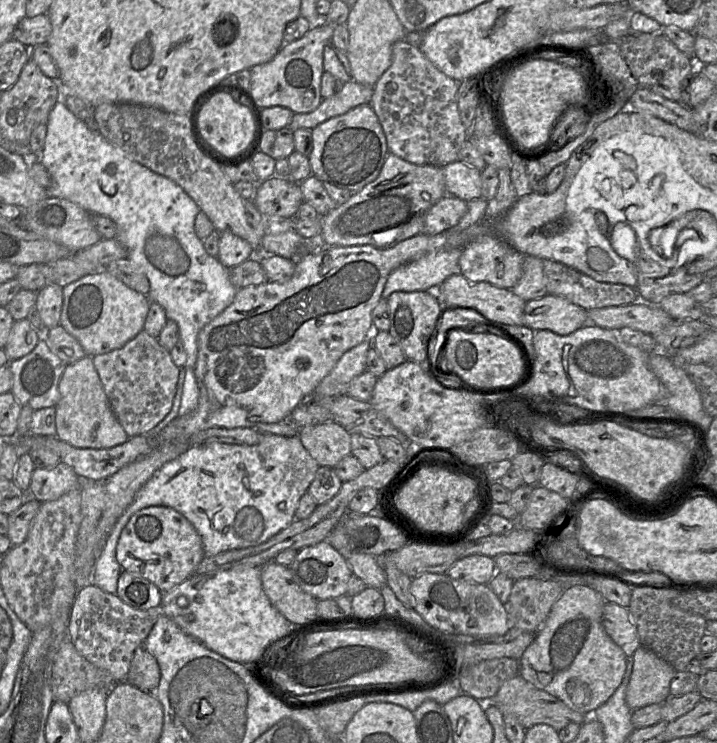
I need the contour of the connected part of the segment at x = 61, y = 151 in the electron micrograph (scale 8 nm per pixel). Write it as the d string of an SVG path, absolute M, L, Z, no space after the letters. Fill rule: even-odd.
M63 100L57 101L49 113L46 139L41 157L41 163L49 172L52 180L50 187L46 189L48 197L67 199L91 214L100 214L102 216L109 217L116 224L117 234L115 239L125 247L125 249L127 250L127 258L142 268L150 282L150 291L147 295L149 300L161 305L165 310L167 319L173 320L177 323L179 328L179 337L183 341L183 346L187 354L187 360L184 366L184 387L178 416L184 416L193 412L198 406L200 397L200 390L198 388L198 383L195 375L195 367L198 357L198 334L205 325L215 319L233 302L235 295L239 290L230 281L231 268L225 267L217 257L210 256L204 248L203 241L200 240L195 234L195 219L200 211L200 208L194 202L194 200L182 189L182 187L180 187L180 185L175 183L173 180L161 174L158 174L150 170L146 166L138 163L137 161L129 158L122 149L113 145L98 130L91 129L86 122L76 117L67 108Z

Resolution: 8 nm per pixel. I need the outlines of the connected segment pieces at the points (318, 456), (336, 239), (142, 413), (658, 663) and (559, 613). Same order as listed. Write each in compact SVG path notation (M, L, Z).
M334 421L299 427L298 436L320 466L333 468L342 458L351 454L351 434Z
M388 153L379 176L348 201L320 216L320 236L327 246L372 245L389 248L423 233L429 209L446 195L442 167L416 165Z
M143 329L122 348L92 359L112 411L129 438L150 432L171 411L180 368L172 361L170 352L160 345L158 338Z
M639 646L632 655L633 667L625 700L631 710L663 704L670 697L674 668L650 649Z
M585 585L565 588L552 606L534 641L519 659L520 675L536 688L546 691L563 701L569 708L591 717L593 712L604 704L620 685L627 663L624 651L606 633L603 624L603 597Z

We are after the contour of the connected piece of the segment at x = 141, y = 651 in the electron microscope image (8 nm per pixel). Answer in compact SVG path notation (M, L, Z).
M145 642L135 650L126 682L144 692L154 693L160 682L160 667Z

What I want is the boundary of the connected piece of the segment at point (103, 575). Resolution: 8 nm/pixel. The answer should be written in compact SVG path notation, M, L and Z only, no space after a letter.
M118 523L112 531L109 547L103 549L93 570L92 584L110 594L117 594L118 579L122 568L116 558L116 547L120 538L121 530Z

